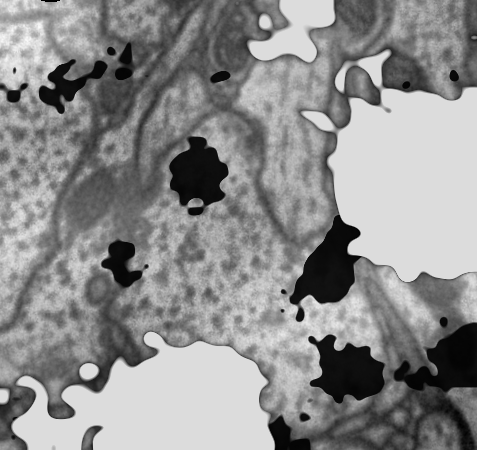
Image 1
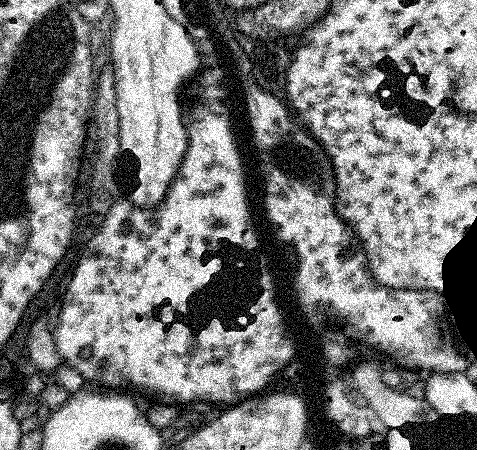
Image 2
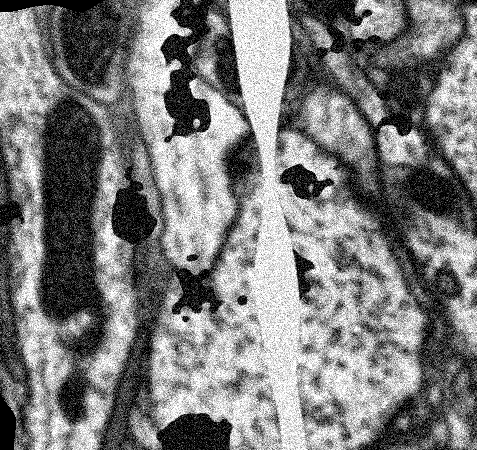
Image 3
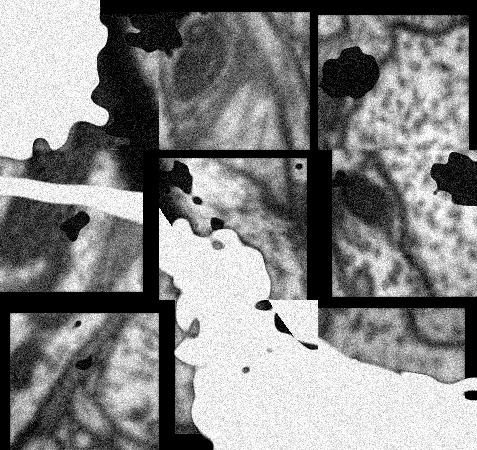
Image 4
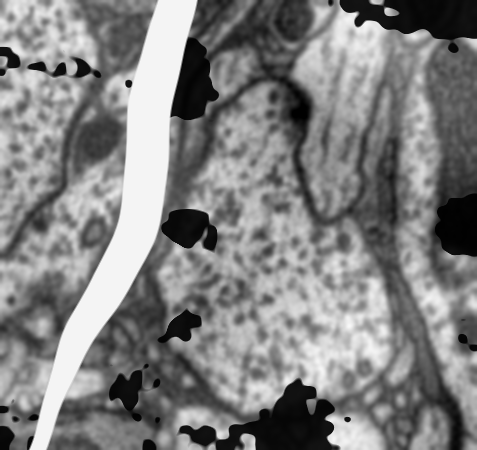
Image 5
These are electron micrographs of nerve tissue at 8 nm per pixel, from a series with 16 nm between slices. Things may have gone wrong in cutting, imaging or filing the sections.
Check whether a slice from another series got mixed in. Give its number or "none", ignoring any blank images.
none

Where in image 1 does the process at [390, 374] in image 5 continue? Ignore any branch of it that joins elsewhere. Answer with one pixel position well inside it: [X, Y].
[398, 388]

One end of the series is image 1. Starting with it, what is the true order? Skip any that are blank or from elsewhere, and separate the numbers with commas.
1, 4, 3, 5, 2

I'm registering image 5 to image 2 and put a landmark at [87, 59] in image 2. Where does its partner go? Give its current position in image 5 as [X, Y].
[411, 83]

